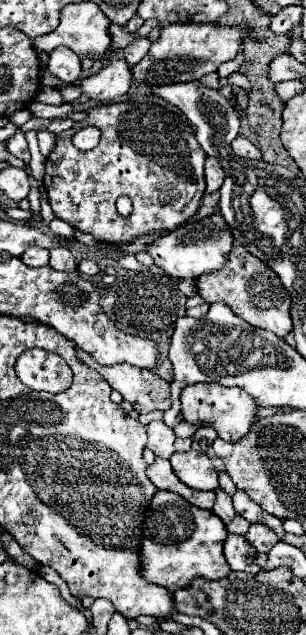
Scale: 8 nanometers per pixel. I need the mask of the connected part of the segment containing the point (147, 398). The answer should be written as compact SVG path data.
M75 345L77 359L101 373L107 383L123 395L125 401L133 405L137 413L149 413L149 411L167 411L171 407L171 389L165 379L155 375L149 369L139 369L129 363L117 363L115 367L103 367L97 365L91 355L81 351Z

